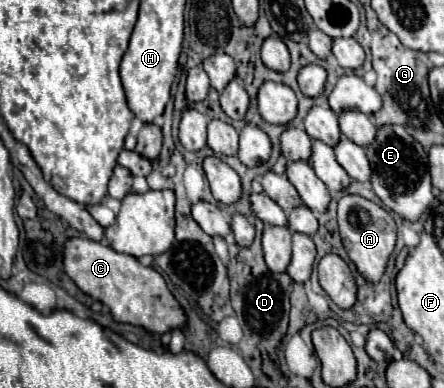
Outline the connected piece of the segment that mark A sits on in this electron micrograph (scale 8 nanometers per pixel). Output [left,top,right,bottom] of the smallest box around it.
[338,194,396,282]

